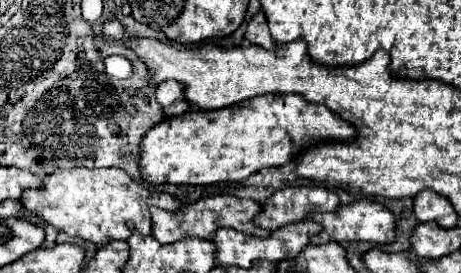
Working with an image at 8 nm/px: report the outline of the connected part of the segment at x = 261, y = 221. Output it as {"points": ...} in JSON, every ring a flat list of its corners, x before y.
{"points":[[288,187,274,193,254,219,256,225,266,231,276,231,288,223,306,221,314,211,314,205,308,201,308,191,308,187]]}

